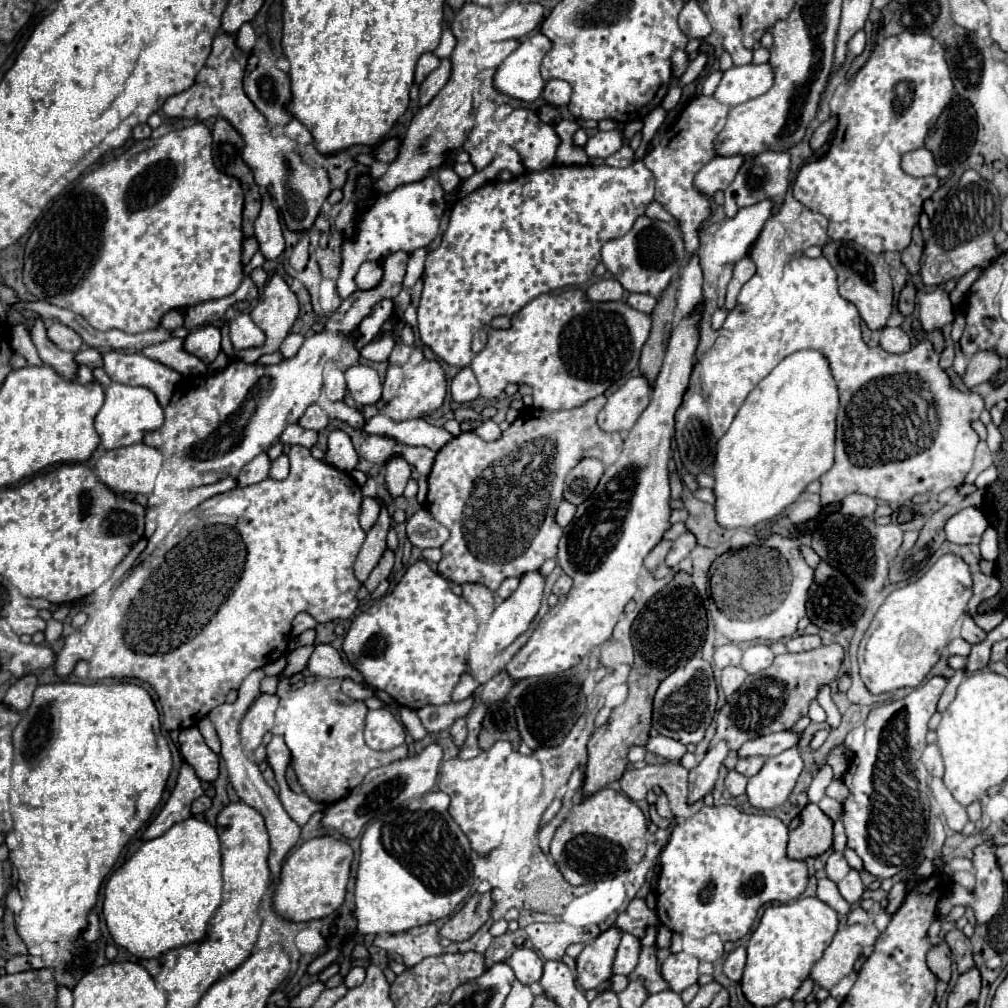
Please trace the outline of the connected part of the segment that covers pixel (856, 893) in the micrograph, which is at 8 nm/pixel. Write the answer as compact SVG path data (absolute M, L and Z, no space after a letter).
M849 870L849 874L847 874L837 886L839 886L841 896L843 896L849 904L859 902L861 896L863 896L863 892L865 892L865 886L863 886L857 870Z

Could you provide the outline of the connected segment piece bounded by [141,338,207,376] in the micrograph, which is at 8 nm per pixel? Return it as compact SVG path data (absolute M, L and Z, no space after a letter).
M169 338L161 344L153 344L141 350L145 356L149 356L155 362L165 364L167 368L183 374L183 376L205 376L207 366L193 356L191 352L185 350L183 338Z

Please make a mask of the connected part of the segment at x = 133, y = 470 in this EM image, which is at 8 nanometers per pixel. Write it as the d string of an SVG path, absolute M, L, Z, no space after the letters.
M133 444L105 452L95 466L97 478L115 492L151 494L155 478L165 464L165 456L147 446Z

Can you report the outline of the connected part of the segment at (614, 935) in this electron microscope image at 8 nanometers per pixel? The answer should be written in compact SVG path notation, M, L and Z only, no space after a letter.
M611 926L583 948L583 952L577 958L577 982L585 990L597 988L605 980L609 980L619 940L621 930L617 926Z

